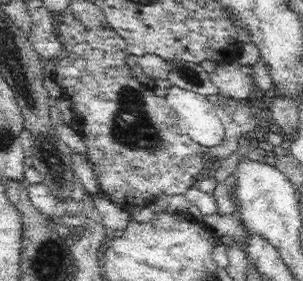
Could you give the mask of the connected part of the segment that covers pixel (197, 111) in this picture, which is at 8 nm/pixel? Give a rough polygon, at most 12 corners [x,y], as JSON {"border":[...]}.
{"border":[[177,86],[167,102],[184,136],[211,152],[225,129],[206,97]]}

